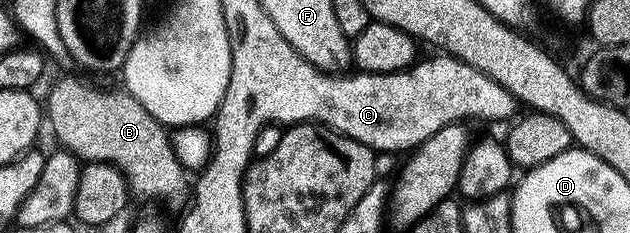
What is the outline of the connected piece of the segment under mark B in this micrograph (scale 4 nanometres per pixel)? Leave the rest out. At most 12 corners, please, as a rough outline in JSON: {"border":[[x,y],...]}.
{"border":[[60,79],[46,99],[59,146],[109,163],[133,196],[190,183],[169,128],[127,90]]}

